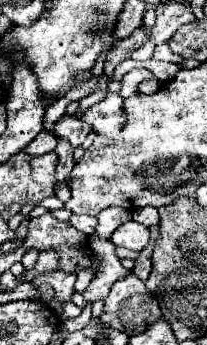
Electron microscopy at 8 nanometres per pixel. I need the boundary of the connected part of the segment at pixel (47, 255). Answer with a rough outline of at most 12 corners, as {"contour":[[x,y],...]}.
{"contour":[[41,252],[33,270],[25,270],[21,282],[55,272],[55,252]]}

